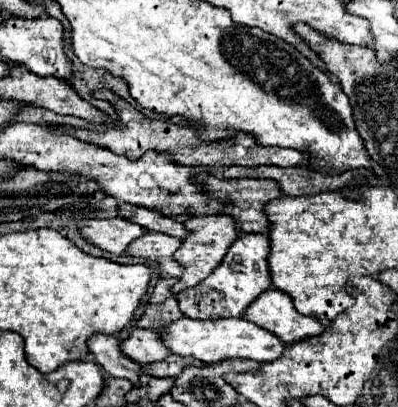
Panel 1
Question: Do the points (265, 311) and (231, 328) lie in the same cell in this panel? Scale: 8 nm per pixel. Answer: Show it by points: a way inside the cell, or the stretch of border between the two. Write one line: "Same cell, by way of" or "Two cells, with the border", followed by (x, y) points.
Two cells, with the border (243, 317), (247, 321), (261, 326), (261, 329), (274, 333), (286, 345)

